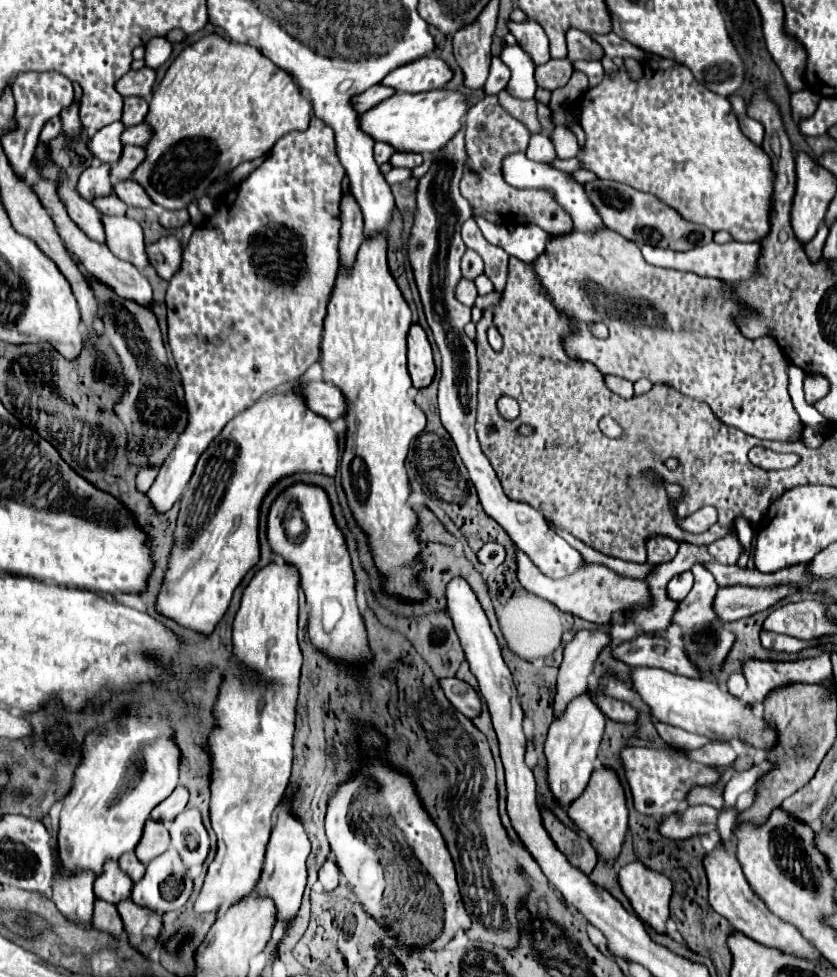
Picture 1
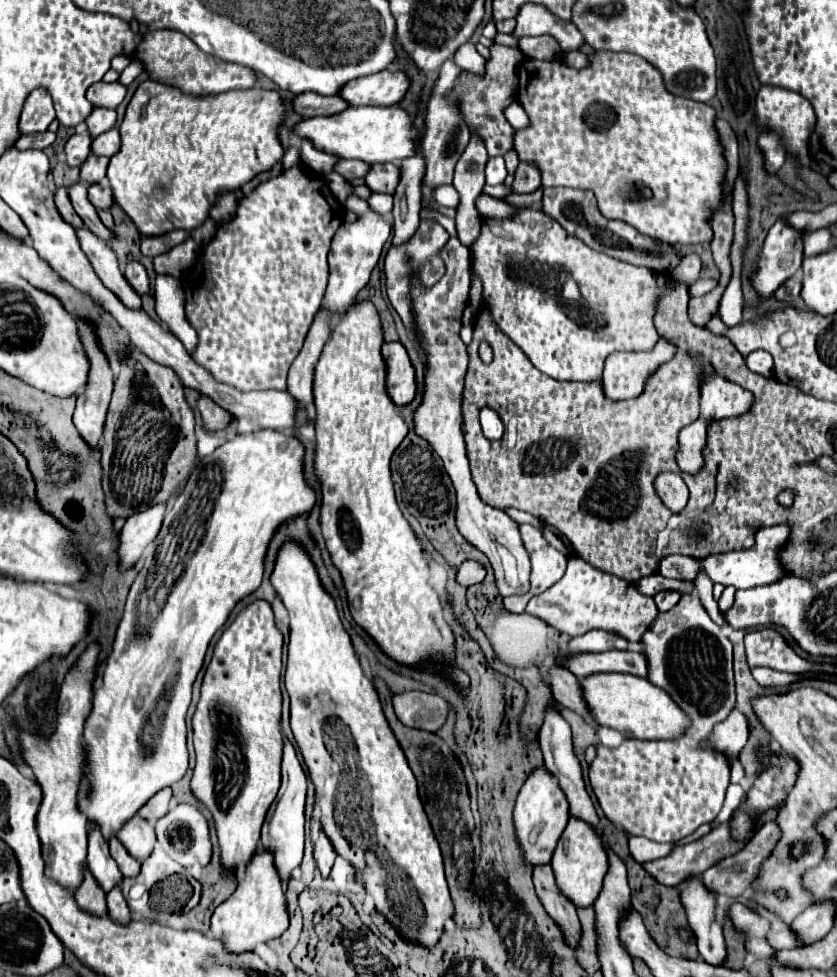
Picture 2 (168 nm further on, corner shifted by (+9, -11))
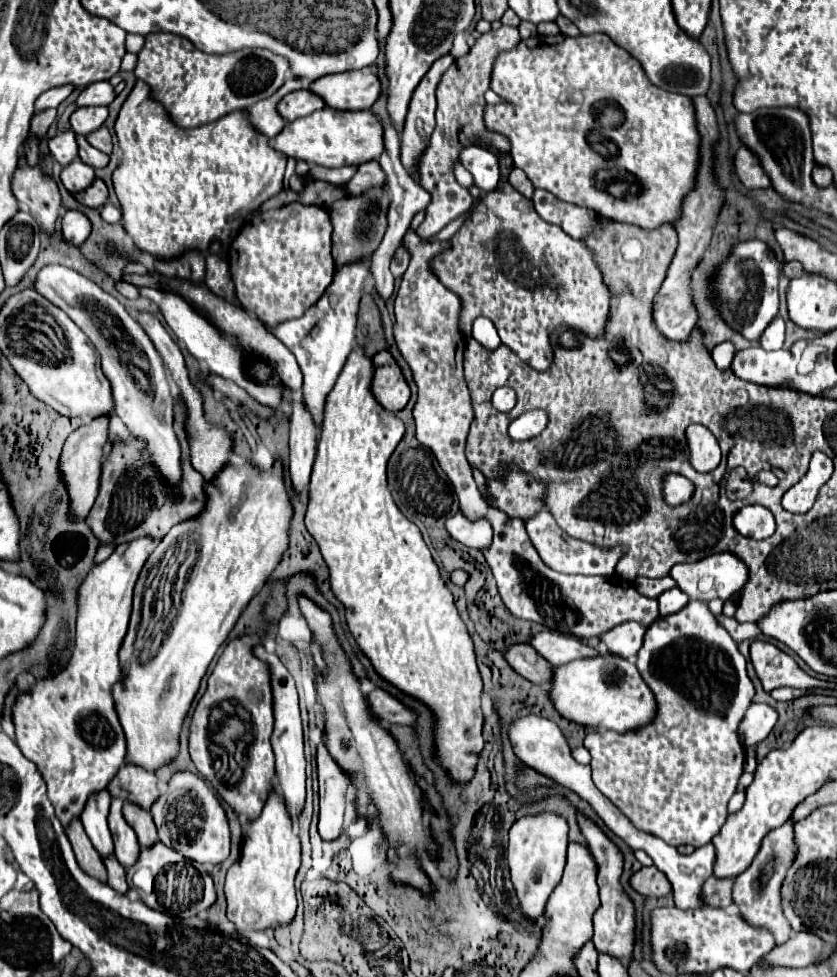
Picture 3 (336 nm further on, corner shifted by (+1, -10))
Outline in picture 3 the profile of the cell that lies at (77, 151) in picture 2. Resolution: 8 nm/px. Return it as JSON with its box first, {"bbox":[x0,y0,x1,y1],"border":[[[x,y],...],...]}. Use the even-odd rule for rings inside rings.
{"bbox":[49,131,79,167],"border":[[[65,131],[65,133],[59,133],[57,137],[53,137],[49,141],[49,149],[51,149],[51,155],[65,167],[67,163],[71,163],[77,153],[79,153],[79,145],[77,145],[77,135],[73,131]]]}

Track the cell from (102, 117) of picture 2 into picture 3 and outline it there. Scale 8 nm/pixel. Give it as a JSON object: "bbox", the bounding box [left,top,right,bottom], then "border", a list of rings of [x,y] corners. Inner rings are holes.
{"bbox":[71,107,107,135],"border":[[[79,107],[71,115],[71,129],[79,135],[89,135],[103,127],[107,119],[107,107]]]}

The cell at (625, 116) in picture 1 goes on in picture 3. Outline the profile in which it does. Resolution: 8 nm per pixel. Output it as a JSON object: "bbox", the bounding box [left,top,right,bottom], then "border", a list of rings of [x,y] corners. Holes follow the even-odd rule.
{"bbox":[487,33,701,229],"border":[[[559,33],[555,37],[535,35],[521,39],[513,51],[497,57],[491,89],[507,103],[487,105],[487,129],[511,139],[515,167],[523,169],[537,189],[547,189],[561,201],[599,211],[605,219],[643,229],[655,229],[663,223],[675,225],[679,221],[683,199],[697,183],[701,151],[693,99],[655,87],[643,67],[639,67],[639,61],[631,59],[607,35],[567,37]],[[633,131],[639,133],[637,143],[633,143]]]}

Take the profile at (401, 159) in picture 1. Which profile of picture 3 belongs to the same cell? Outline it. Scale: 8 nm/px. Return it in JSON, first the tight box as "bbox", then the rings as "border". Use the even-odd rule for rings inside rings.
{"bbox":[343,161,387,195],"border":[[[369,161],[359,165],[355,177],[343,187],[349,191],[349,195],[361,195],[363,191],[369,191],[371,187],[379,187],[379,183],[387,183],[385,171],[381,169],[377,161]]]}

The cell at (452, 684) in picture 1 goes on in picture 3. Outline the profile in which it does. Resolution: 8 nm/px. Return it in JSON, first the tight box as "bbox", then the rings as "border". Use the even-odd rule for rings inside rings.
{"bbox":[369,689,419,725],"border":[[[373,689],[369,693],[371,711],[383,719],[383,723],[389,725],[415,725],[419,721],[419,713],[409,709],[405,703],[401,703],[397,697],[393,697],[385,689]]]}

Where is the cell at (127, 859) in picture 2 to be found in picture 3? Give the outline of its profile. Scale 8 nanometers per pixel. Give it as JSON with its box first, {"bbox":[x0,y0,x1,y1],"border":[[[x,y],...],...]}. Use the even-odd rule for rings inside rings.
{"bbox":[109,797,141,869],"border":[[[113,797],[111,811],[109,811],[109,829],[115,839],[115,857],[125,869],[129,869],[131,865],[135,865],[135,859],[139,859],[141,849],[139,849],[135,831],[127,825],[127,821],[121,815],[121,805],[123,801]]]}

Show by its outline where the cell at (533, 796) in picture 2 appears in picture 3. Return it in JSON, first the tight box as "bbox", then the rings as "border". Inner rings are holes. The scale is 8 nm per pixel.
{"bbox":[507,811,569,919],"border":[[[543,811],[537,815],[521,817],[513,823],[509,831],[509,847],[507,847],[507,861],[511,869],[511,881],[517,889],[517,897],[521,903],[523,913],[529,919],[539,919],[545,911],[545,903],[559,883],[565,867],[565,853],[567,853],[567,835],[569,825],[567,819],[553,811]]]}

